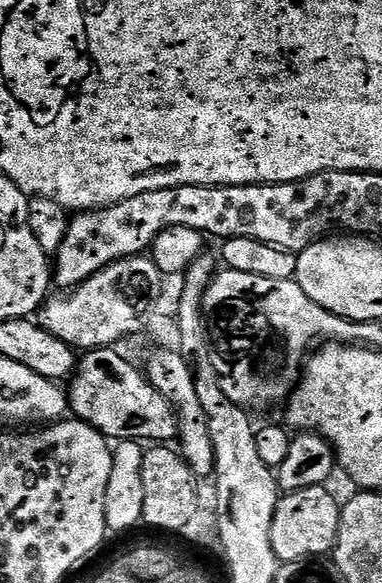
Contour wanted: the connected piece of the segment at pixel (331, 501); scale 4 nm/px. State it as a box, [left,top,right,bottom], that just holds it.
[271,484,341,562]

